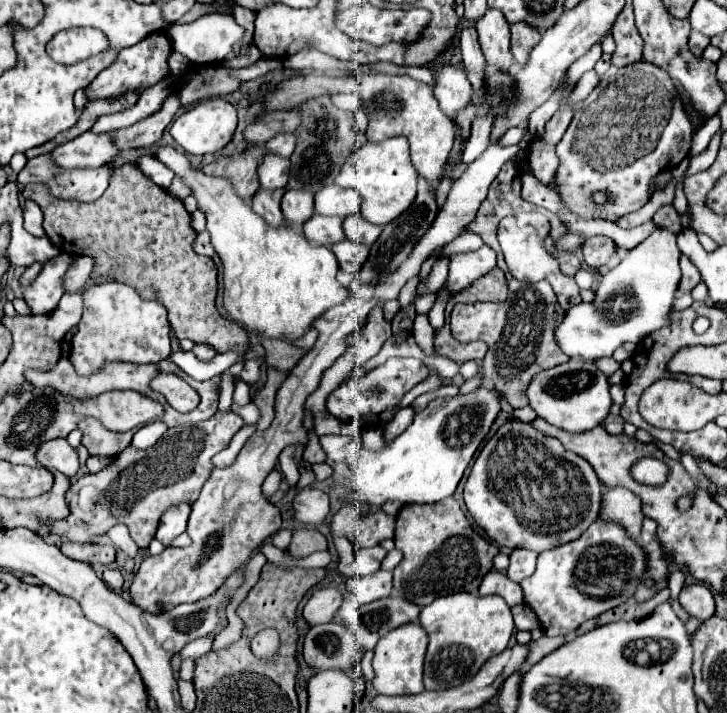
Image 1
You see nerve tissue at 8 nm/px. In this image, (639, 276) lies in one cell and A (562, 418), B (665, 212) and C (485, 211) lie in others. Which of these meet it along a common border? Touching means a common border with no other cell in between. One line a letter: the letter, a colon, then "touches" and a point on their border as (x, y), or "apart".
A: touches (582, 359)
B: touches (667, 229)
C: touches (557, 341)

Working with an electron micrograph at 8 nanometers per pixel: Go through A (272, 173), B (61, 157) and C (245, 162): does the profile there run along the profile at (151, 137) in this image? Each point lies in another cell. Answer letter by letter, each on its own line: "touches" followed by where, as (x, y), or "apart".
A: apart
B: touches (113, 141)
C: apart

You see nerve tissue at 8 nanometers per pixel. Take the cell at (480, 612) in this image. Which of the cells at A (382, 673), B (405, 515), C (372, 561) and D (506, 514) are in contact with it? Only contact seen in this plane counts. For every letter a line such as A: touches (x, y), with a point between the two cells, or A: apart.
A: touches (425, 652)
B: touches (448, 594)
C: apart
D: apart

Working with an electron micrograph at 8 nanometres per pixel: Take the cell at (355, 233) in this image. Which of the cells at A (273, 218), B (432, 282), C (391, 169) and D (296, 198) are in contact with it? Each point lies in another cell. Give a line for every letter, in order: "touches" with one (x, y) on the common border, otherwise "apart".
A: apart
B: apart
C: touches (369, 221)
D: apart

